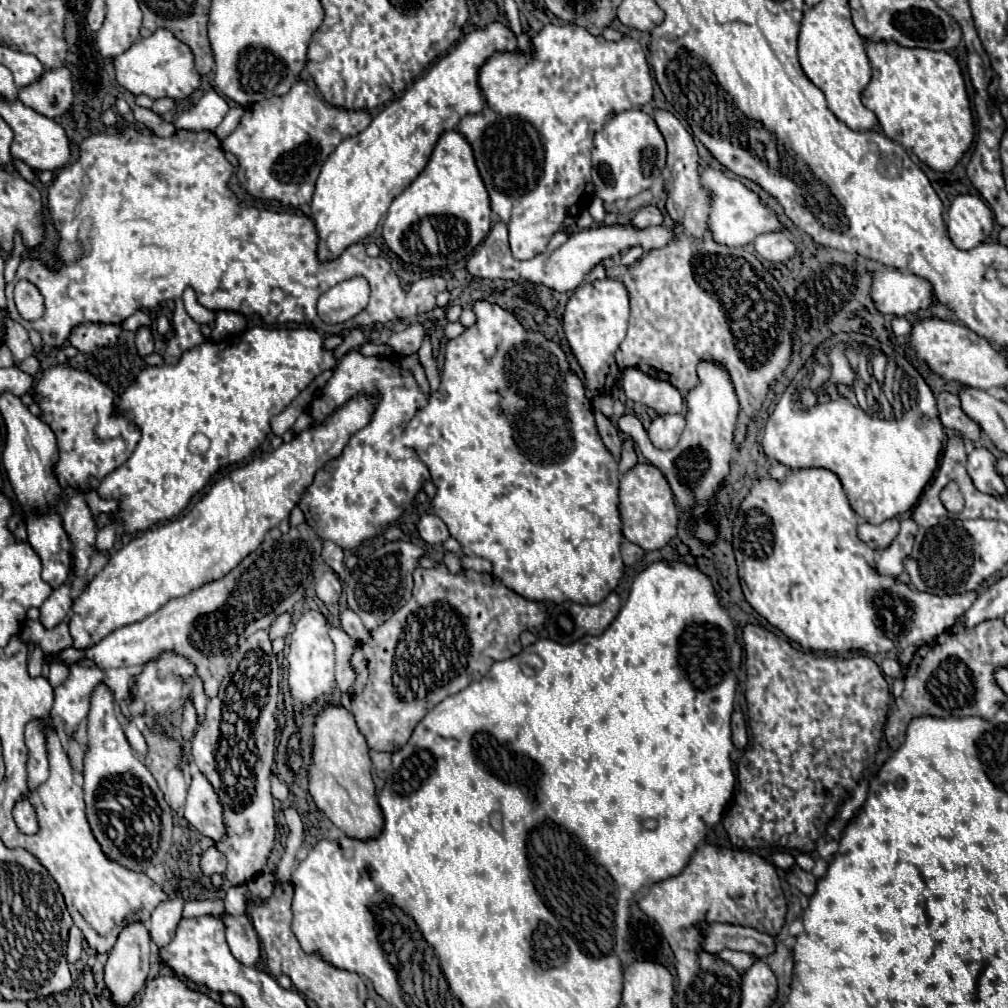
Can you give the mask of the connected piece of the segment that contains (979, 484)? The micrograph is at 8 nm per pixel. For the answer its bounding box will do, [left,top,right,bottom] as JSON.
[967,447,1007,495]

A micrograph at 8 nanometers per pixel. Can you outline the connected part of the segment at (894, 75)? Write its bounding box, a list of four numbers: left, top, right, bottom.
[861,41,975,171]

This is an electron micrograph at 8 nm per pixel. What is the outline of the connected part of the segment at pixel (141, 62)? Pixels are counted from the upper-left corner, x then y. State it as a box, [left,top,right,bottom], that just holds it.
[113,29,201,99]

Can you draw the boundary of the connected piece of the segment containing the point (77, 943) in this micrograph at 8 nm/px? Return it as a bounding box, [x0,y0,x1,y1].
[67,927,83,963]

